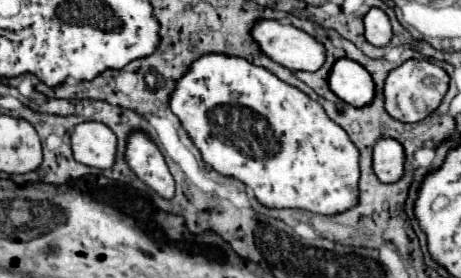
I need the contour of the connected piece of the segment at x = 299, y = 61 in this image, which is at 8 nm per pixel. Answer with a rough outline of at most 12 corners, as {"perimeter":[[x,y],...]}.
{"perimeter":[[260,20],[254,40],[274,62],[316,72],[326,48],[278,20]]}

